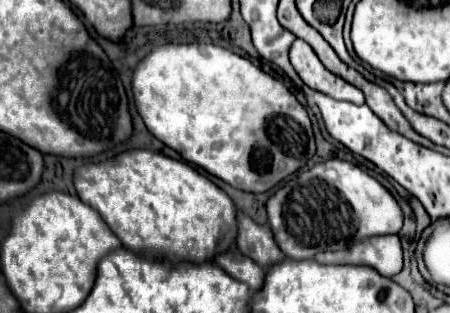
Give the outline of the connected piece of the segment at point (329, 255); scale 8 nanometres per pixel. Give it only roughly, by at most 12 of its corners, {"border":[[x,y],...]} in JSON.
{"border":[[371,236],[319,264],[353,264],[395,276],[403,268],[399,236]]}

